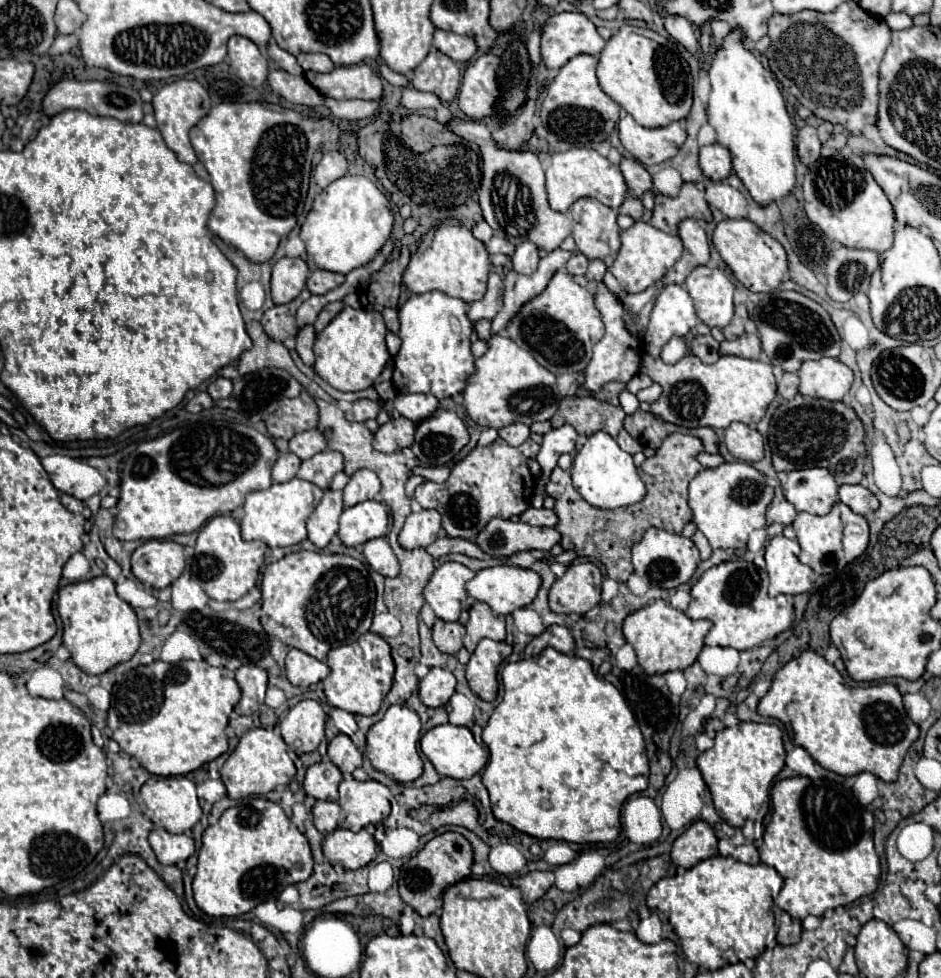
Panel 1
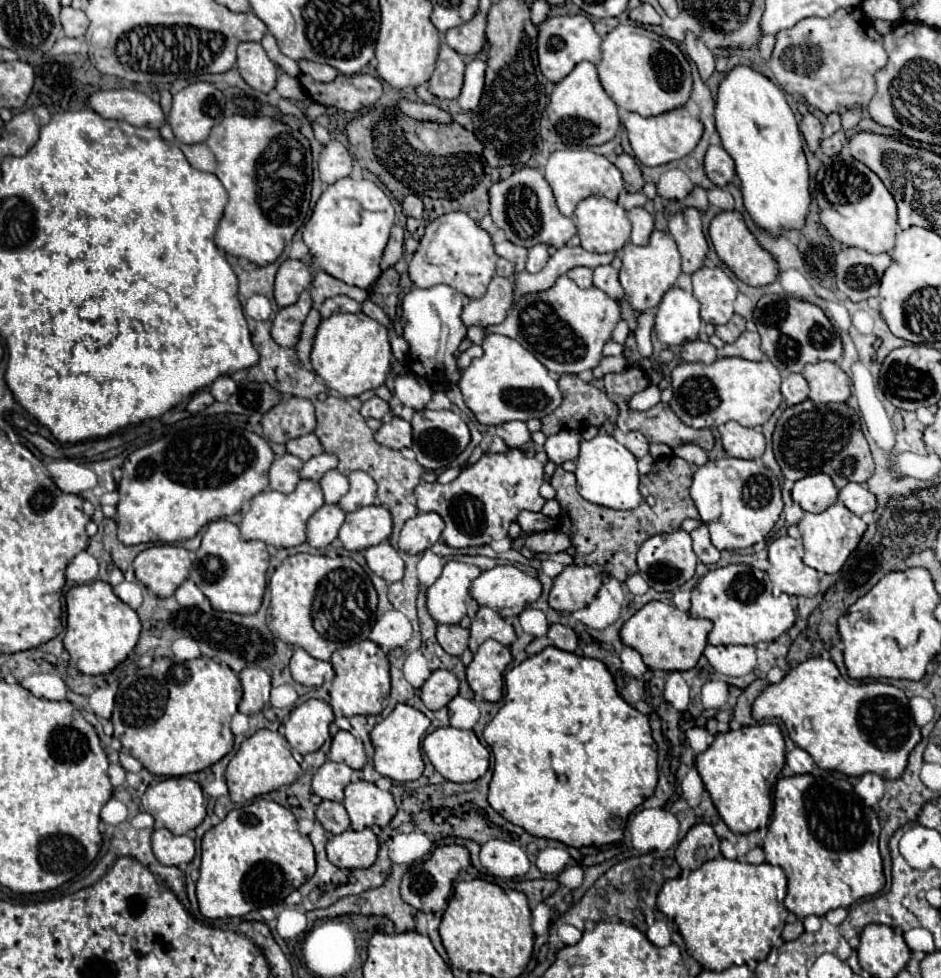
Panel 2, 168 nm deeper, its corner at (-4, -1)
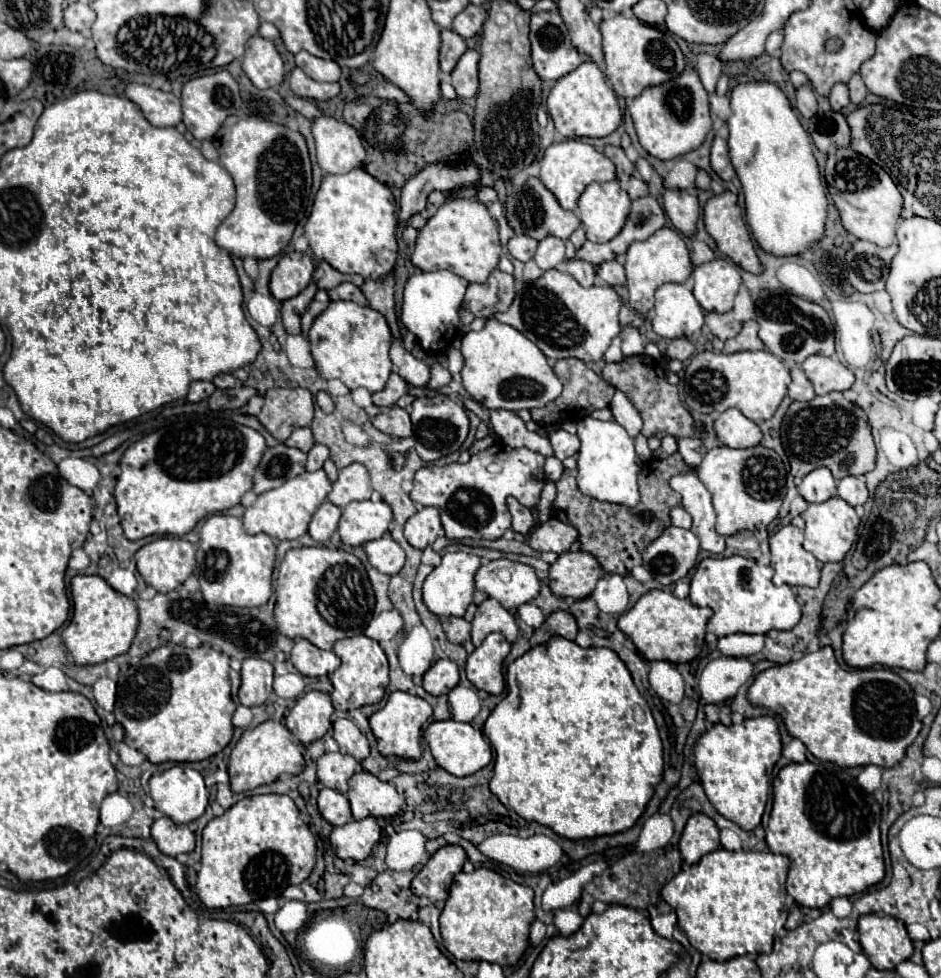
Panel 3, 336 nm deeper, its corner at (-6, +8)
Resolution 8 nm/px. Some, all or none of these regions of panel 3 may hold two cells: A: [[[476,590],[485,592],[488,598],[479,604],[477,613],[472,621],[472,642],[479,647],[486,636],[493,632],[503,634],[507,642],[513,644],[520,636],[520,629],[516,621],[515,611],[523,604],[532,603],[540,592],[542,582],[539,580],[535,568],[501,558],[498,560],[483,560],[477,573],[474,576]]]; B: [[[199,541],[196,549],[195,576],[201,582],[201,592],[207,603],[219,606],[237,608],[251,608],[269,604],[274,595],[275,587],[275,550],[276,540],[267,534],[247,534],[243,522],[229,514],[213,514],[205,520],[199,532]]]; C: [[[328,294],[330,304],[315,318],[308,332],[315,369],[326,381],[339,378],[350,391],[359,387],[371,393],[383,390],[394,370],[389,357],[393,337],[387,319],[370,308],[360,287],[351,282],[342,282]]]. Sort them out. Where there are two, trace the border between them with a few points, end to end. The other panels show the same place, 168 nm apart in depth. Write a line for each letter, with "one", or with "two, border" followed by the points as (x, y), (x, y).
A: two, border (488, 597), (494, 597), (506, 609), (514, 612)
B: one
C: two, border (330, 301), (351, 300), (361, 305), (367, 305)

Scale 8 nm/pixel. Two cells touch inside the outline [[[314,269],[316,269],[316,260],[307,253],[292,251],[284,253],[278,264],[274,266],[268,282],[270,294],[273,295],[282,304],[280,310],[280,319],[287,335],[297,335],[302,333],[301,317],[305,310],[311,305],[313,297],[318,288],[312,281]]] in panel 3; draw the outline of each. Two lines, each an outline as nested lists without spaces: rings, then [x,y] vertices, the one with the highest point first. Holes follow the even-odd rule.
[[[284,253],[268,282],[270,294],[280,303],[300,294],[311,283],[316,260],[307,253]]]
[[[311,281],[311,283],[307,285],[307,288],[301,291],[300,294],[281,303],[280,319],[282,319],[287,335],[302,333],[302,314],[305,313],[305,310],[311,305],[317,290],[317,285],[314,284],[314,281]]]

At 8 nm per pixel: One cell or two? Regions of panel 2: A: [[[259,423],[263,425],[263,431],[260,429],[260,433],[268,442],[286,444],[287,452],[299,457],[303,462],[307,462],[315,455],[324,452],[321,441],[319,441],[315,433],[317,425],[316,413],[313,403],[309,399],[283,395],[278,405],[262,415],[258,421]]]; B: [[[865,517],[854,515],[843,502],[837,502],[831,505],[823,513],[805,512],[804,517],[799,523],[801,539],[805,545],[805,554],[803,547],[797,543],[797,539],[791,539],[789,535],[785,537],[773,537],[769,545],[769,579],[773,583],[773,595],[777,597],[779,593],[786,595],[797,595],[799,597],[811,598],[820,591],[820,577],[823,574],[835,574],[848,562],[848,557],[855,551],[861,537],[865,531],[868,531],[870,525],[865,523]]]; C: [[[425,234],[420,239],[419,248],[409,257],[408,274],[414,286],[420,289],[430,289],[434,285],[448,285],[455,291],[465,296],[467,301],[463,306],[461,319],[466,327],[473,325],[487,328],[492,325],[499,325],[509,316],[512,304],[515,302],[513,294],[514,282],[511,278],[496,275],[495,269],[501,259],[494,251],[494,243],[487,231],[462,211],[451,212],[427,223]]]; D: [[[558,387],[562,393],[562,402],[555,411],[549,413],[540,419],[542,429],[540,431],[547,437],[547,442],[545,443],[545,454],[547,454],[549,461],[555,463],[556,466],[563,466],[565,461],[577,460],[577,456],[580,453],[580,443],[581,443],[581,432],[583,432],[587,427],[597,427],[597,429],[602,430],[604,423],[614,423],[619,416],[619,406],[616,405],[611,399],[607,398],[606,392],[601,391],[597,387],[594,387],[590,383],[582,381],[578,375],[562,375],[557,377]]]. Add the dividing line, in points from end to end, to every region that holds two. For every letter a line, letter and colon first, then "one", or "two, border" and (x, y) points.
A: two, border (314, 432), (301, 434), (285, 443)
B: two, border (804, 554), (801, 557), (802, 560), (821, 574)
C: two, border (495, 274), (490, 279), (483, 294), (478, 298), (467, 300)
D: two, border (580, 432), (565, 428), (547, 437)

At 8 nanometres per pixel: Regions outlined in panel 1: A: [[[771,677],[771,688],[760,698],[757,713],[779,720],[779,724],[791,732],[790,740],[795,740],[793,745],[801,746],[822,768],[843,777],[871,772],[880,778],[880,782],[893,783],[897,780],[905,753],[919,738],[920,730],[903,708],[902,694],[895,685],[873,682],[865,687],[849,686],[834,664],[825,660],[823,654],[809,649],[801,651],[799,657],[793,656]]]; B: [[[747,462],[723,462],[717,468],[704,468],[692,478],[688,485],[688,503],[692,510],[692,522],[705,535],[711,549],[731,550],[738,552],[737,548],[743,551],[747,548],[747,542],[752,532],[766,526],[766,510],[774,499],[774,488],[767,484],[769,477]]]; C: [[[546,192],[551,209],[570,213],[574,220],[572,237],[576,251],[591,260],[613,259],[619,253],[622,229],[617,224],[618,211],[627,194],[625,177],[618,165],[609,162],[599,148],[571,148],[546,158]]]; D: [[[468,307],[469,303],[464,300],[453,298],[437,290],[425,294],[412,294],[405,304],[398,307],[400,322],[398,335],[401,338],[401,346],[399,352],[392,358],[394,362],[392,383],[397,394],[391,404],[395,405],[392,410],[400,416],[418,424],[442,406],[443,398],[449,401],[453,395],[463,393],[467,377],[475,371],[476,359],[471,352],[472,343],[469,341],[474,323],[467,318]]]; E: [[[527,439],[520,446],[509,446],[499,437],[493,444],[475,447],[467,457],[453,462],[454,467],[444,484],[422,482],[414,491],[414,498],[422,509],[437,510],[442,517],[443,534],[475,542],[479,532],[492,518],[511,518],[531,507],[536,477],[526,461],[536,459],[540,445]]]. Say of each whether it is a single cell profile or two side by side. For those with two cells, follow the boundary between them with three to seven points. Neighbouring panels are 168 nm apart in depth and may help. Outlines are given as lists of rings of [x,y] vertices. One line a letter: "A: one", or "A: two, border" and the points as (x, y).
A: one
B: one
C: two, border (617, 211), (595, 197), (583, 196), (579, 197), (570, 206), (568, 212)
D: two, border (397, 393), (431, 393), (442, 402)
E: one

